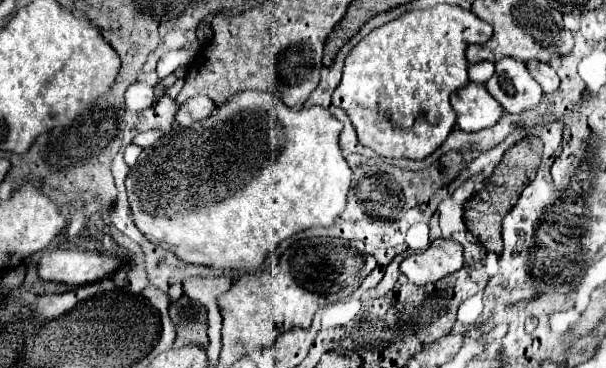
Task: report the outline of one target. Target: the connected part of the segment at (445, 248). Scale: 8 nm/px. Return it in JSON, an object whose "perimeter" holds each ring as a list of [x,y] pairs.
{"perimeter":[[[437,238],[431,246],[421,252],[405,258],[401,262],[401,272],[413,284],[429,284],[451,272],[457,272],[463,266],[463,248],[457,240]]]}

